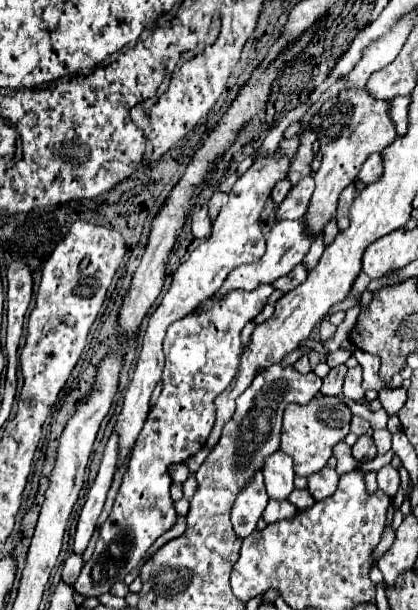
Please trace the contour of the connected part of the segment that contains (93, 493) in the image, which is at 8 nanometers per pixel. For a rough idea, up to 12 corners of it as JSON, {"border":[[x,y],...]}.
{"border":[[111,434],[99,474],[77,518],[73,554],[93,536],[113,482],[117,434]]}

